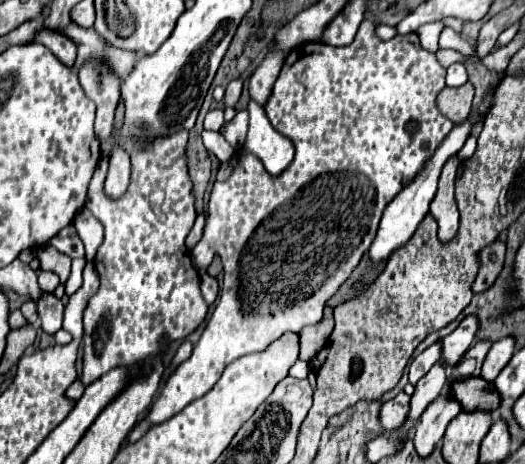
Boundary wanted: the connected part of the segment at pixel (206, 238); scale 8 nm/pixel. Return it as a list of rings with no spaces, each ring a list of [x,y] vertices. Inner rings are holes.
[[[367,19],[360,24],[355,41],[347,47],[321,47],[317,41],[289,52],[263,109],[271,125],[293,141],[297,149],[295,159],[285,173],[269,177],[253,153],[243,153],[233,173],[223,183],[213,185],[203,237],[190,256],[202,275],[204,253],[217,253],[225,267],[225,287],[219,293],[217,307],[193,355],[163,383],[159,397],[153,401],[147,417],[129,433],[127,443],[137,441],[147,431],[147,425],[171,419],[191,401],[211,391],[231,361],[265,351],[283,333],[299,333],[305,325],[321,321],[327,301],[351,277],[361,257],[369,251],[387,203],[413,181],[421,165],[429,159],[429,153],[453,129],[455,123],[437,109],[435,101],[443,87],[445,69],[435,59],[435,53],[421,47],[417,33],[381,41],[375,35],[374,23]],[[409,121],[417,123],[415,133],[407,131]]]

